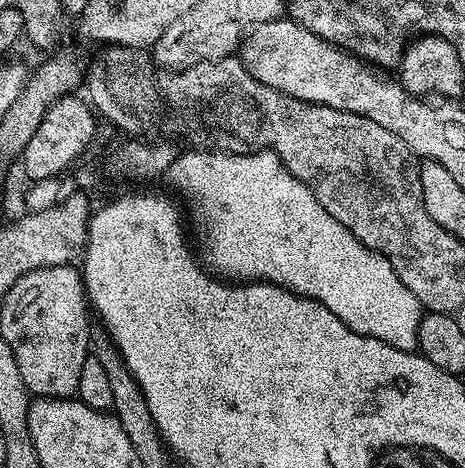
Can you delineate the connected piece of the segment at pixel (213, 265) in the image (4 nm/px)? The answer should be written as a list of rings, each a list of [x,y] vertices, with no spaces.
[[[188,149],[185,155],[184,152],[177,154],[166,175],[167,178],[172,178],[173,185],[182,194],[189,195],[190,198],[200,202],[200,211],[204,214],[204,255],[202,251],[202,259],[207,270],[228,281],[263,281],[272,283],[275,287],[284,287],[296,295],[305,295],[307,299],[313,299],[322,305],[326,305],[326,309],[330,309],[330,313],[334,313],[334,317],[341,319],[354,333],[369,335],[378,341],[388,343],[394,349],[416,351],[419,348],[418,331],[422,318],[422,308],[418,297],[414,297],[414,293],[410,293],[410,289],[406,289],[406,285],[402,285],[398,273],[394,273],[394,269],[390,265],[390,261],[386,261],[386,257],[382,257],[376,251],[362,245],[350,233],[350,229],[346,229],[341,223],[334,221],[334,217],[330,217],[330,213],[326,213],[326,209],[322,209],[322,205],[316,200],[311,189],[302,181],[295,179],[286,170],[284,163],[277,157],[275,151],[269,149],[256,151],[252,155],[230,155],[215,149]]]

